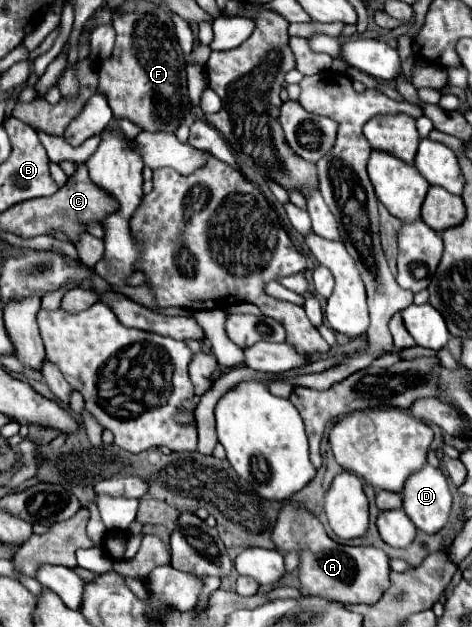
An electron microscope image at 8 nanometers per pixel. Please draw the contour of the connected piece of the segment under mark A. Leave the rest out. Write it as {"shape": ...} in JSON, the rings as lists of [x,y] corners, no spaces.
{"shape":[[[287,501],[277,517],[271,541],[283,553],[299,553],[299,581],[307,595],[341,603],[375,603],[389,587],[389,557],[377,547],[347,547],[335,543],[323,523],[297,501]]]}

